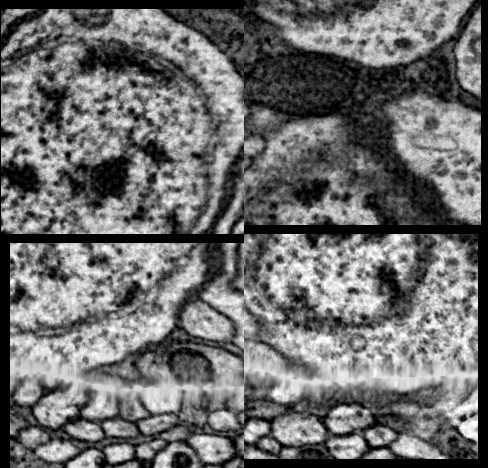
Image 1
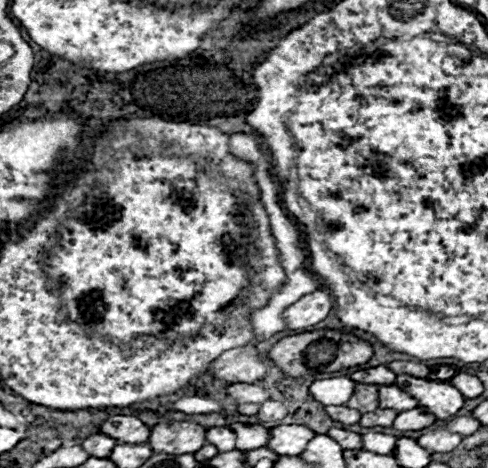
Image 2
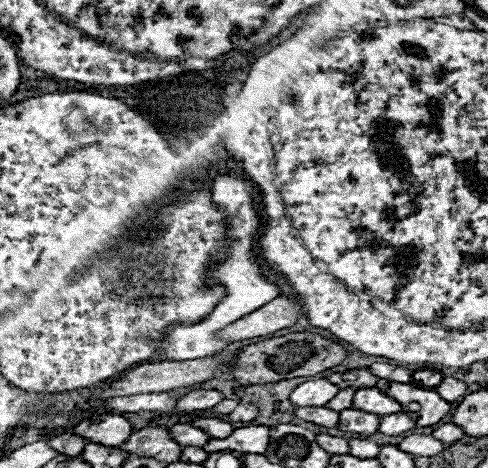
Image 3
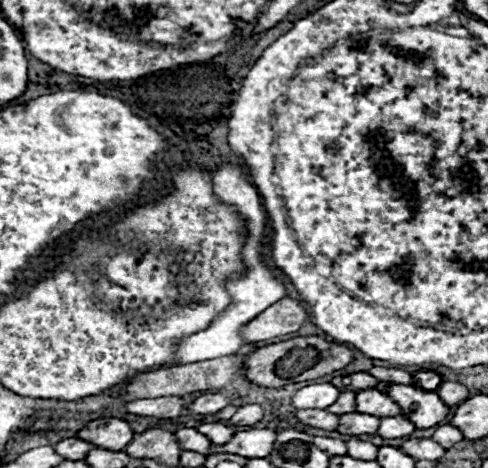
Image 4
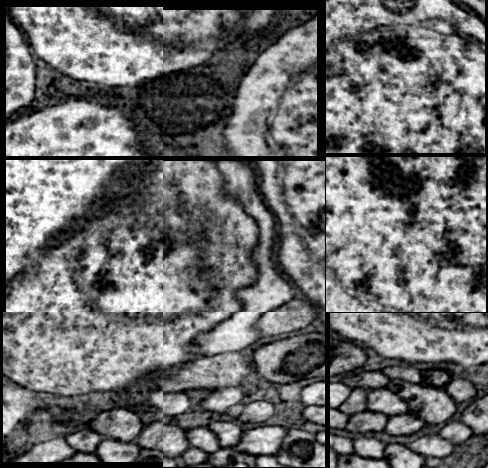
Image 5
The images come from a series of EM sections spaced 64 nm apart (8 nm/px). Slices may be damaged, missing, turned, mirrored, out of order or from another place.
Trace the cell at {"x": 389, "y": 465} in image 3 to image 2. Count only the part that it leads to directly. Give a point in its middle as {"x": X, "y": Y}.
{"x": 413, "y": 457}

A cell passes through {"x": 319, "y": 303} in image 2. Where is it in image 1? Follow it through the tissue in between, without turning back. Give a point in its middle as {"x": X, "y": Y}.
{"x": 196, "y": 319}

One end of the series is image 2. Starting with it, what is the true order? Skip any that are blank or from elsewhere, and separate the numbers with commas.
2, 1, 5, 4, 3

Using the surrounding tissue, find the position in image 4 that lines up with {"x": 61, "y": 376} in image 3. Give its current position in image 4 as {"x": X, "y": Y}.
{"x": 56, "y": 381}

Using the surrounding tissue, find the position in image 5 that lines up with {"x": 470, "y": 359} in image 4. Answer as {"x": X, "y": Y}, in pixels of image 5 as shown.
{"x": 474, "y": 360}

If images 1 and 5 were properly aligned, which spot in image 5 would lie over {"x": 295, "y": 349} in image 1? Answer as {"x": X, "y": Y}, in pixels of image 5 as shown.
{"x": 187, "y": 356}

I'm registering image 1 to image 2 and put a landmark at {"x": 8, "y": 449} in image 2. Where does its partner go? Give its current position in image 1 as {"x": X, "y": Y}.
{"x": 461, "y": 439}

